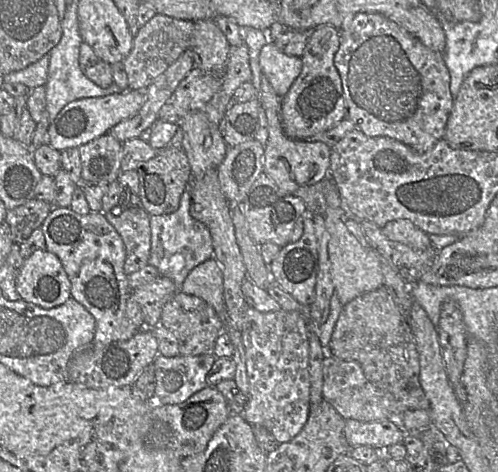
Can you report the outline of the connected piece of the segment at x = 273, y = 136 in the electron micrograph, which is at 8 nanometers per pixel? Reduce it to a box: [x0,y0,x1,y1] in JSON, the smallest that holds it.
[244,28,331,193]

